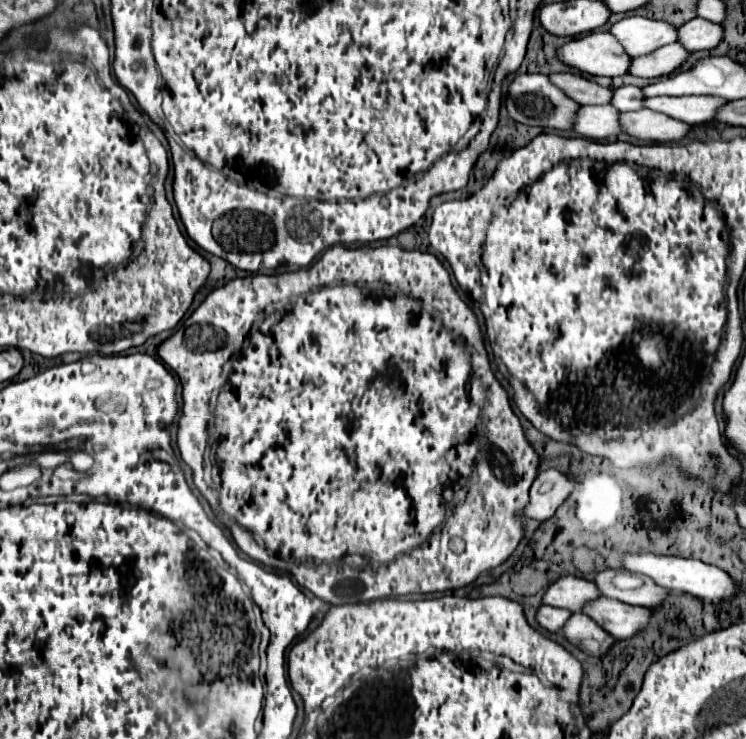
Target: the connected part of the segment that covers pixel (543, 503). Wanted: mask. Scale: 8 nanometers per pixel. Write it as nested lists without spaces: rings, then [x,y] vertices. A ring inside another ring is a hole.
[[[546,470],[540,472],[530,488],[530,500],[528,506],[524,506],[522,516],[528,520],[544,522],[548,520],[556,508],[574,492],[578,490],[578,484],[568,480],[558,470]]]

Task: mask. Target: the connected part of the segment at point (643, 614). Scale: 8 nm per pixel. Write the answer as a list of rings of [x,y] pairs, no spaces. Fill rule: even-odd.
[[[596,598],[582,606],[582,614],[596,620],[616,640],[632,638],[650,620],[650,610],[642,606],[630,606],[612,598]]]

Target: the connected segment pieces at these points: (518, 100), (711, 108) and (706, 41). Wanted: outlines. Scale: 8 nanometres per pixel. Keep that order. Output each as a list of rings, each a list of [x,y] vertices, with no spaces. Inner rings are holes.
[[[516,74],[508,86],[506,110],[512,120],[526,126],[568,130],[568,126],[572,126],[574,122],[572,118],[576,118],[576,108],[578,104],[570,100],[562,90],[558,90],[544,74]]]
[[[658,96],[658,98],[644,100],[644,108],[662,112],[662,114],[666,114],[674,120],[686,122],[690,126],[710,122],[716,112],[716,106],[722,106],[722,104],[726,104],[726,100],[712,98],[712,96],[680,96],[680,98]]]
[[[692,18],[690,22],[678,28],[678,42],[688,52],[710,50],[720,42],[720,38],[722,38],[722,26],[708,22],[704,18]]]

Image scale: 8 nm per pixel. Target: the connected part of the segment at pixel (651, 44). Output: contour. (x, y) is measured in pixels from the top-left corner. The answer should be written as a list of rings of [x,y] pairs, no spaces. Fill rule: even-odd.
[[[628,16],[610,26],[610,34],[620,42],[626,54],[644,56],[652,50],[676,42],[676,28],[644,16]]]

